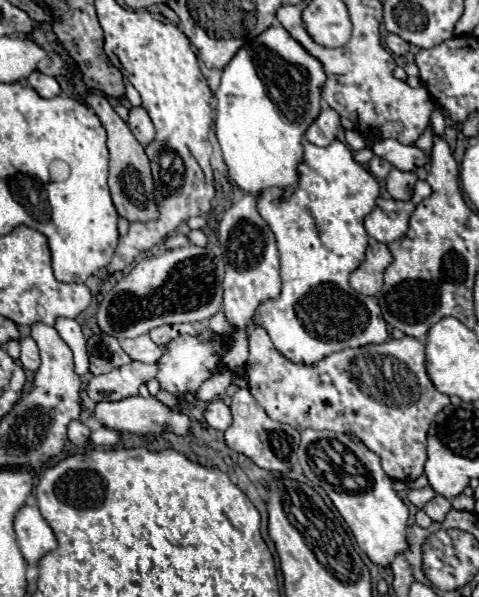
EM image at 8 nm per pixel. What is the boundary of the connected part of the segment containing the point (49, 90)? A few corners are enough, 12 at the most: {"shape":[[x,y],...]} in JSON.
{"shape":[[34,71],[26,79],[42,97],[56,97],[54,77]]}

